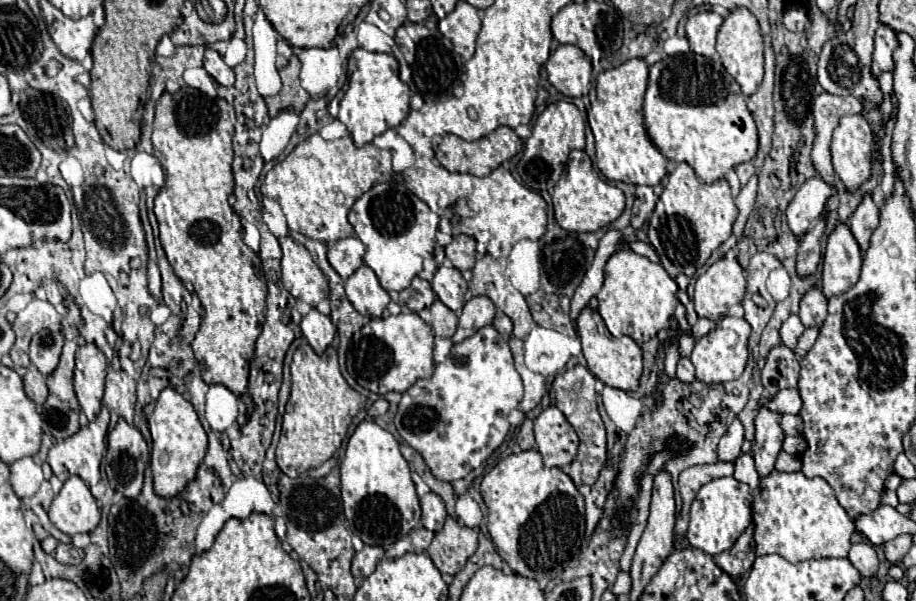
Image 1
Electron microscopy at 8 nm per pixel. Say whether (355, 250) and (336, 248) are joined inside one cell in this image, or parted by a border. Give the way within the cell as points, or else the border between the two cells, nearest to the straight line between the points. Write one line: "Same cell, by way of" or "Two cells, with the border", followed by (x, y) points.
Same cell, by way of (346, 244)

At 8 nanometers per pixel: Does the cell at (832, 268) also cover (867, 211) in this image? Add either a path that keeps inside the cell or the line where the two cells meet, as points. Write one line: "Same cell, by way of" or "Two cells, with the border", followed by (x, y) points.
Two cells, with the border (847, 221), (849, 227), (851, 228), (851, 233), (853, 233), (853, 235), (855, 236), (855, 239), (857, 240), (857, 243), (859, 244), (862, 253)

